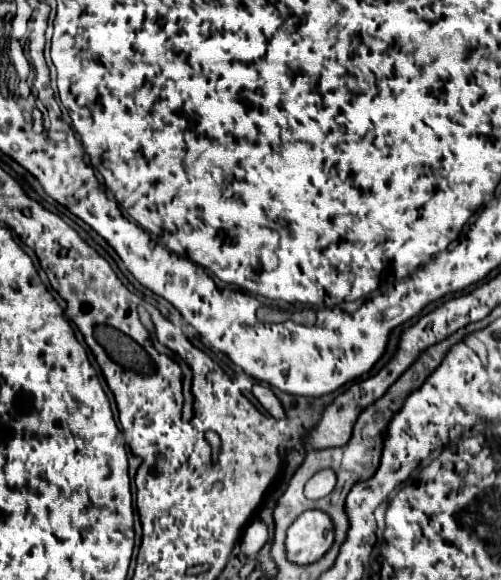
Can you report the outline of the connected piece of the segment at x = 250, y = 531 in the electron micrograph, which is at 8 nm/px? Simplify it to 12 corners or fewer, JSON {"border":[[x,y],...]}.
{"border":[[262,519],[252,521],[242,537],[248,557],[266,545],[270,527]]}

